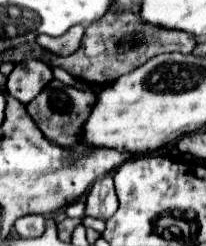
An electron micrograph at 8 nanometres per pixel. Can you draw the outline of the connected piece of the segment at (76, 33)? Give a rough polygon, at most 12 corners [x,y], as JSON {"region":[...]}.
{"region":[[84,25],[59,37],[40,34],[36,42],[50,53],[67,56],[79,48]]}

